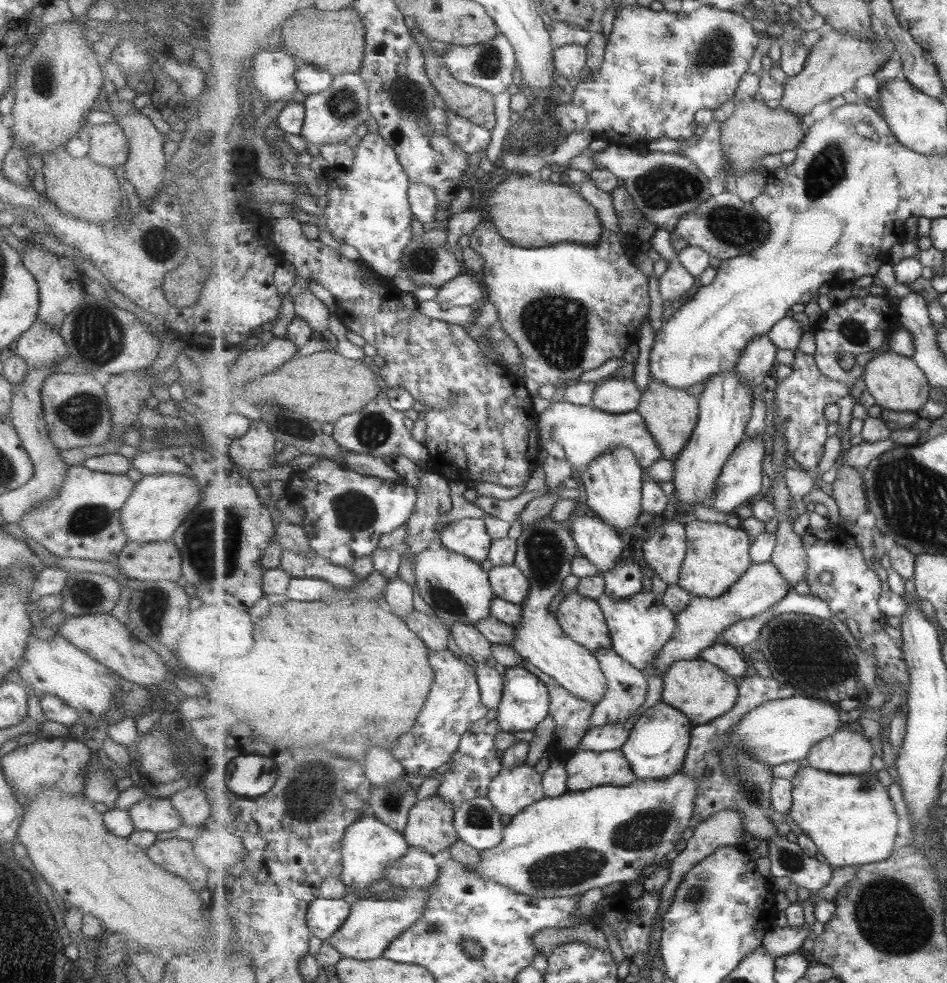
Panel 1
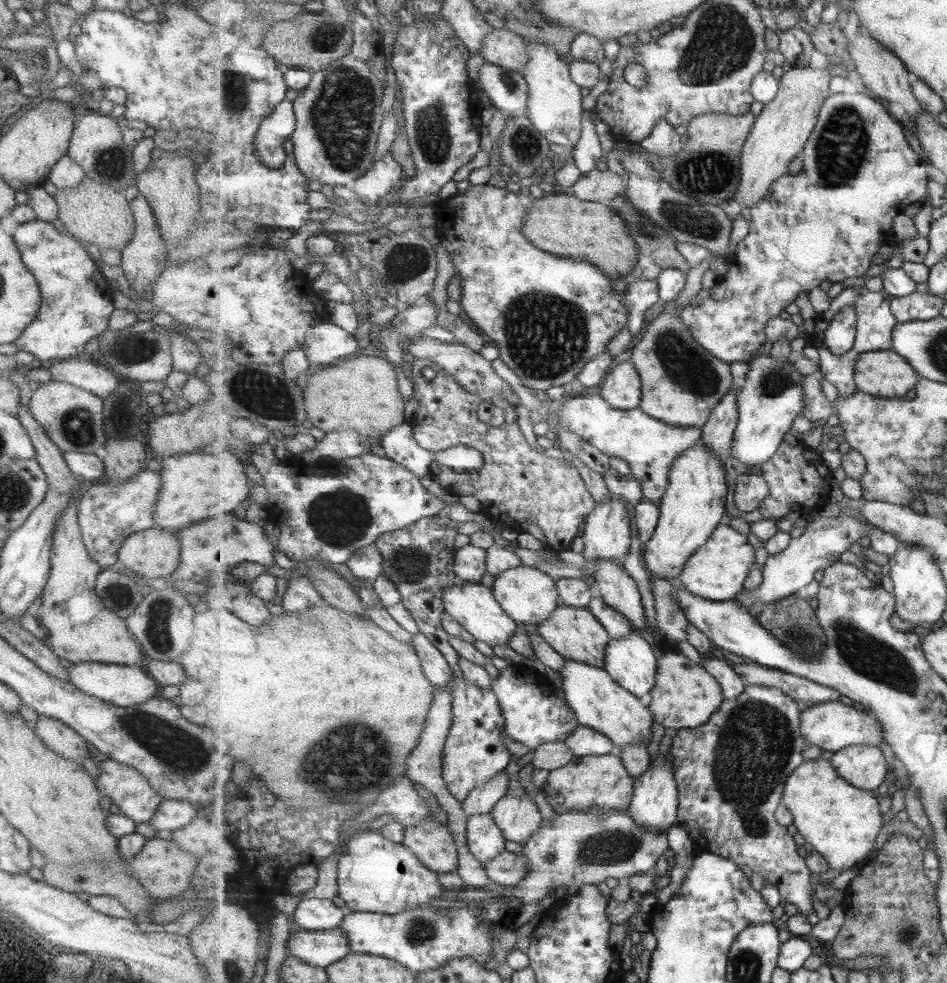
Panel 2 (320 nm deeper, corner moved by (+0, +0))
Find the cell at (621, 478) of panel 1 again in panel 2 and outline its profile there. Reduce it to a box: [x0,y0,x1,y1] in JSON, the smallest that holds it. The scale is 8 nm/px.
[584,494,633,563]

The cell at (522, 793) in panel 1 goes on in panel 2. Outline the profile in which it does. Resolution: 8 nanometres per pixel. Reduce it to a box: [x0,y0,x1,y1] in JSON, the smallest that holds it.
[491,794,543,846]

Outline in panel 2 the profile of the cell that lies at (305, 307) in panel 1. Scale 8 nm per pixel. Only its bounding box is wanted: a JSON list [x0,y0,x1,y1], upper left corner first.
[304,320,361,367]

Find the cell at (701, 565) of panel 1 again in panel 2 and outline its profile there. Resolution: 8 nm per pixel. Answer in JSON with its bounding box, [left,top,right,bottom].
[679,523,755,601]

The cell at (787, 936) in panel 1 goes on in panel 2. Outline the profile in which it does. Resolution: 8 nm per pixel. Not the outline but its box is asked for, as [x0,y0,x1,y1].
[783,759,884,888]

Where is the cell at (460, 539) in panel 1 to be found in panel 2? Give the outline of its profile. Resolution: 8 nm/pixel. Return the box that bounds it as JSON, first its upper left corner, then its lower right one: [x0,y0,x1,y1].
[455,544,488,582]

